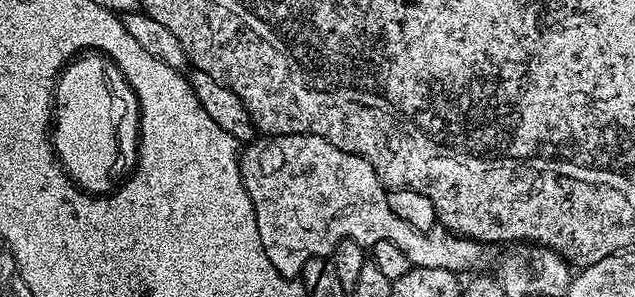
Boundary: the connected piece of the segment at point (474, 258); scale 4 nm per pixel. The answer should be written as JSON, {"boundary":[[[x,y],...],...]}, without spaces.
{"boundary":[[[273,134],[256,137],[254,142],[246,143],[239,156],[239,171],[245,184],[245,192],[249,192],[249,200],[253,200],[253,212],[257,216],[257,232],[261,236],[261,248],[265,248],[265,256],[269,256],[269,264],[282,278],[298,279],[302,275],[305,264],[314,258],[326,258],[348,238],[355,240],[364,248],[376,246],[381,240],[389,240],[409,256],[412,266],[421,268],[445,268],[456,272],[471,270],[479,266],[487,258],[488,247],[476,242],[474,238],[465,238],[454,234],[452,230],[436,228],[434,230],[418,230],[405,220],[393,216],[389,209],[387,190],[383,181],[377,176],[373,164],[367,158],[345,152],[329,140],[316,134]]]}

